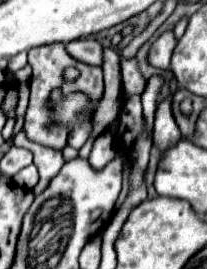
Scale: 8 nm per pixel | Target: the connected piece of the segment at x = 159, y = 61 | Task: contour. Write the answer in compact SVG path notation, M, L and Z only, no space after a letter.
M165 32L163 36L157 38L157 42L151 46L151 52L149 52L149 62L159 68L159 70L165 70L169 68L169 60L171 60L171 52L175 48L177 40L173 36L173 32Z

